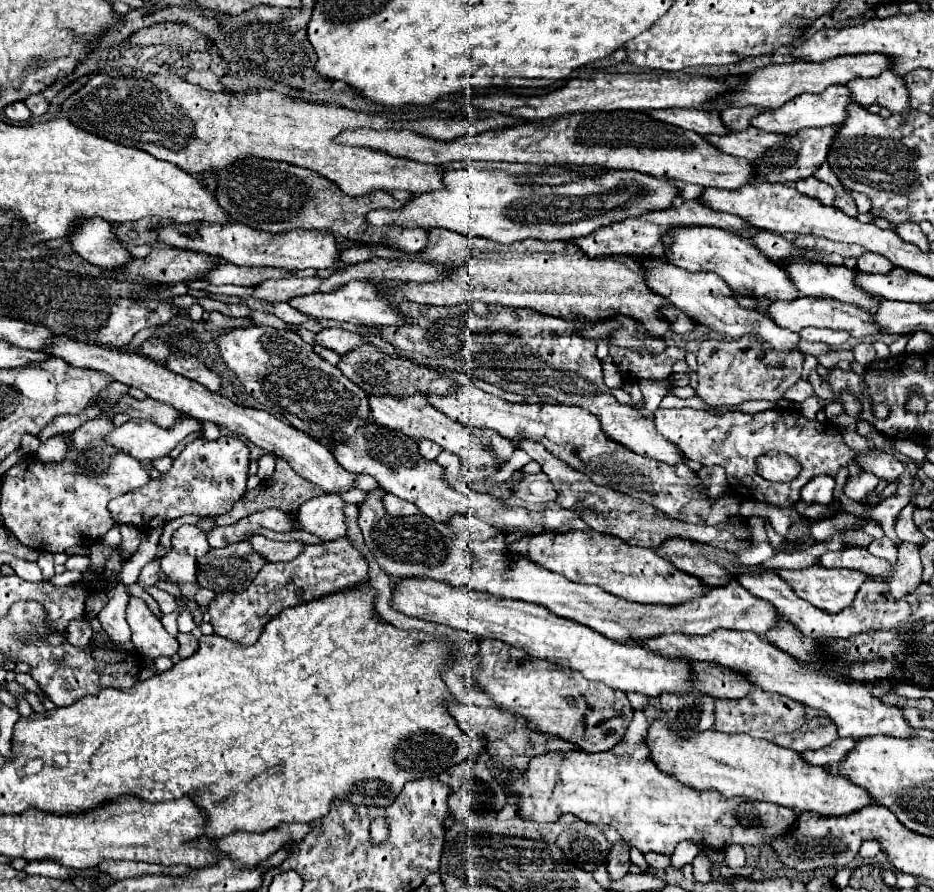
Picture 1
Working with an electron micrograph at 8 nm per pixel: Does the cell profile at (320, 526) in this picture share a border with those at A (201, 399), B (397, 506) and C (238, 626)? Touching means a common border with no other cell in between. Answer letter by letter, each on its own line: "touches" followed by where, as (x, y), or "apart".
A: touches (332, 492)
B: apart
C: touches (334, 539)

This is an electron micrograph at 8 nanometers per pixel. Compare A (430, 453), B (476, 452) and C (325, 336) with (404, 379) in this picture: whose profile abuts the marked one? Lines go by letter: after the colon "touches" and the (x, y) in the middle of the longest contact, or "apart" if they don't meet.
A: apart
B: touches (396, 395)
C: touches (352, 350)

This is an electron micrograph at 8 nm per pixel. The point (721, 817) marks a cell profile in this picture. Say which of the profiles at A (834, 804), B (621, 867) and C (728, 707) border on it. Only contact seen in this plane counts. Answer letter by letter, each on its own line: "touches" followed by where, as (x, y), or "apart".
A: touches (709, 788)
B: touches (626, 842)
C: apart

